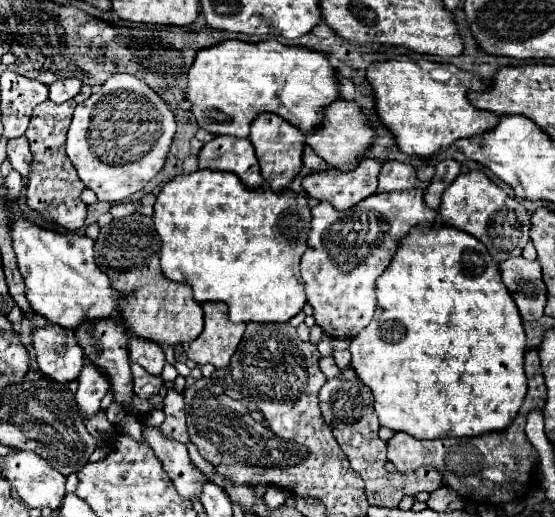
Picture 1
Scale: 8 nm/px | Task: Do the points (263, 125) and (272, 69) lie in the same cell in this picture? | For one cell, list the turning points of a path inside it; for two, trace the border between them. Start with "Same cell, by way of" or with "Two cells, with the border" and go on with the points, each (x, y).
Two cells, with the border (249, 137), (252, 122), (264, 112), (271, 112), (281, 116), (286, 122), (289, 122), (292, 126), (297, 126), (305, 133)

